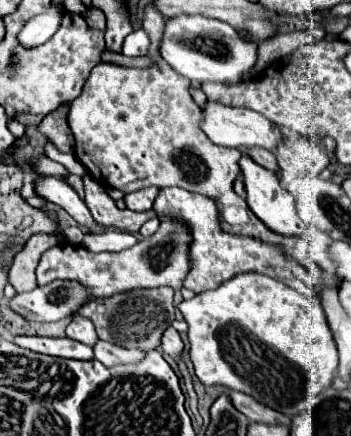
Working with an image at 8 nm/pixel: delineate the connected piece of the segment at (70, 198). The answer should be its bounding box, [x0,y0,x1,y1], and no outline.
[35,178,105,232]

